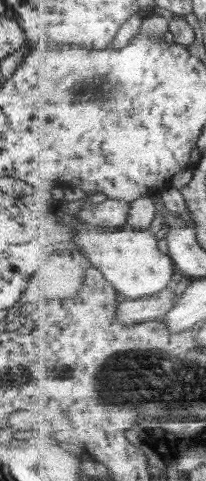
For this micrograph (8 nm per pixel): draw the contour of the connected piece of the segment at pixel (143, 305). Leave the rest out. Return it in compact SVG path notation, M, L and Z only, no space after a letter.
M174 284L164 289L162 293L142 299L125 300L120 302L120 309L116 310L119 320L124 325L137 325L138 323L161 320L171 312L180 296L174 290Z

